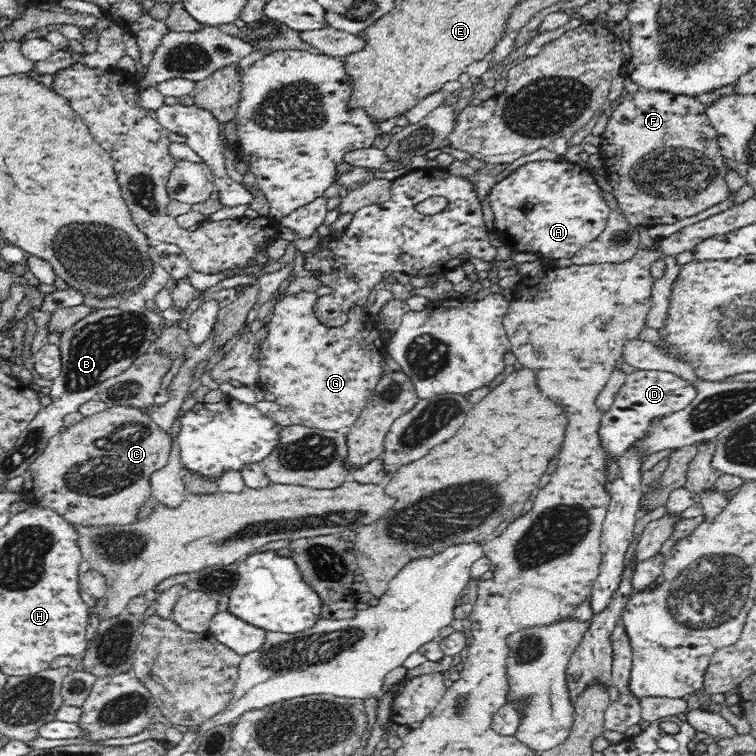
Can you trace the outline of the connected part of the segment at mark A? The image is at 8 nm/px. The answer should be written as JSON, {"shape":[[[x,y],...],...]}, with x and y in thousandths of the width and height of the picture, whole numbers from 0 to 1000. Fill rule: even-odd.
{"shape":[[[749,210],[709,212],[685,221],[647,253],[652,299],[664,323],[677,333],[705,333],[725,343],[757,341],[780,319],[788,317],[800,303],[808,275],[799,265],[798,251],[788,245],[784,229]]]}

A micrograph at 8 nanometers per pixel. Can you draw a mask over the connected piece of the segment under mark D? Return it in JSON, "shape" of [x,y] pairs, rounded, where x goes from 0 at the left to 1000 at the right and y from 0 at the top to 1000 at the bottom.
{"shape":[[[844,489],[829,495],[815,533],[804,545],[798,546],[791,569],[796,594],[802,597],[803,618],[817,601],[833,594],[845,583],[870,550],[884,550],[910,538],[921,526],[922,517],[902,495],[873,489]]]}

